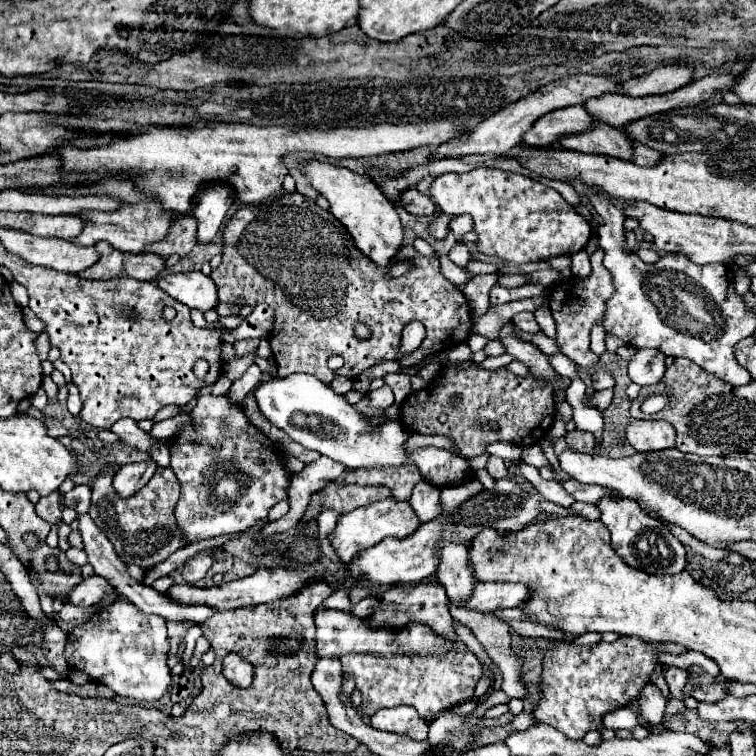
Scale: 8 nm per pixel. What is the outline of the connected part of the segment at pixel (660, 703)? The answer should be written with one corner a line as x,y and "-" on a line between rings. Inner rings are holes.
647,683
645,689
641,691
641,713
643,713
643,717
647,721
651,721
653,725
661,725
665,703
667,703
667,699
659,691
659,687
655,683

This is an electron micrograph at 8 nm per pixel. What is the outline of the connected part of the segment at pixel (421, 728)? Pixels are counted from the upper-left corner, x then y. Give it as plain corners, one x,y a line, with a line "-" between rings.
407,705
375,711
375,715
371,717
371,727
379,729
379,731
407,735
415,741
425,739
427,731
429,731
427,721
421,719
419,713
413,707
407,707

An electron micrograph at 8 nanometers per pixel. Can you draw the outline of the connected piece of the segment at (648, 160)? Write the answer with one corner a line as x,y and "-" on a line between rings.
631,141
631,143
633,143
633,161
637,165
657,165
661,161
661,153
657,153
655,149
649,149
635,141

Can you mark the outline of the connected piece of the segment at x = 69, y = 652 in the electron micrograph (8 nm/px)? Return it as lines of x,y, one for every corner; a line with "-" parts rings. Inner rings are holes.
119,597
110,607
103,608
69,633
65,659
69,667
85,671
95,683
111,687
121,697
159,701
171,683
167,651
169,641
165,619
147,615
127,599

